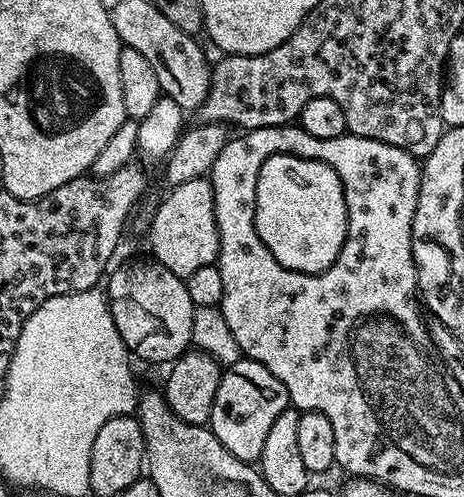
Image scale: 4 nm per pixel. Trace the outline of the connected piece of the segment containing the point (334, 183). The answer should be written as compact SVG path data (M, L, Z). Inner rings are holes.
M273 155L257 177L254 220L260 239L280 265L310 275L324 272L338 259L349 227L343 183L324 162Z

